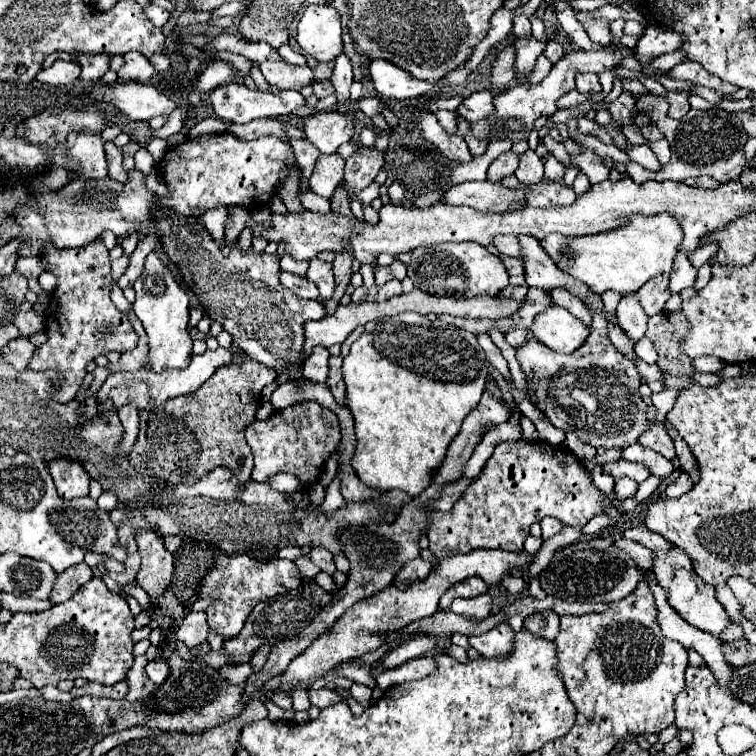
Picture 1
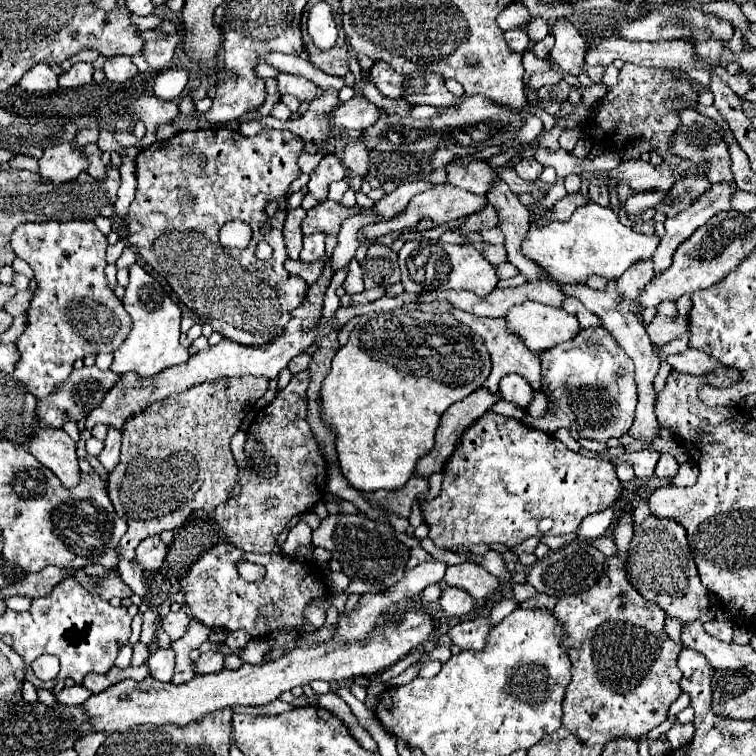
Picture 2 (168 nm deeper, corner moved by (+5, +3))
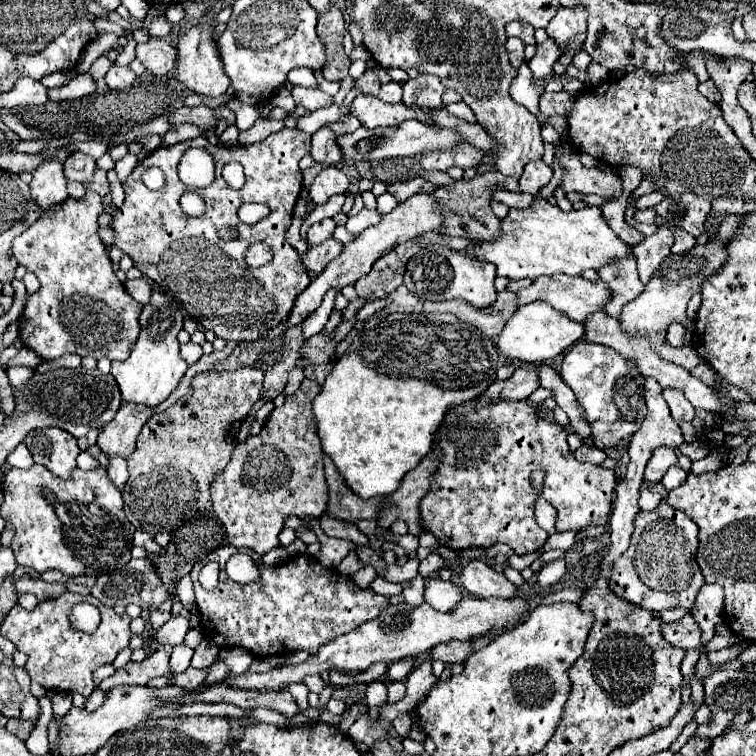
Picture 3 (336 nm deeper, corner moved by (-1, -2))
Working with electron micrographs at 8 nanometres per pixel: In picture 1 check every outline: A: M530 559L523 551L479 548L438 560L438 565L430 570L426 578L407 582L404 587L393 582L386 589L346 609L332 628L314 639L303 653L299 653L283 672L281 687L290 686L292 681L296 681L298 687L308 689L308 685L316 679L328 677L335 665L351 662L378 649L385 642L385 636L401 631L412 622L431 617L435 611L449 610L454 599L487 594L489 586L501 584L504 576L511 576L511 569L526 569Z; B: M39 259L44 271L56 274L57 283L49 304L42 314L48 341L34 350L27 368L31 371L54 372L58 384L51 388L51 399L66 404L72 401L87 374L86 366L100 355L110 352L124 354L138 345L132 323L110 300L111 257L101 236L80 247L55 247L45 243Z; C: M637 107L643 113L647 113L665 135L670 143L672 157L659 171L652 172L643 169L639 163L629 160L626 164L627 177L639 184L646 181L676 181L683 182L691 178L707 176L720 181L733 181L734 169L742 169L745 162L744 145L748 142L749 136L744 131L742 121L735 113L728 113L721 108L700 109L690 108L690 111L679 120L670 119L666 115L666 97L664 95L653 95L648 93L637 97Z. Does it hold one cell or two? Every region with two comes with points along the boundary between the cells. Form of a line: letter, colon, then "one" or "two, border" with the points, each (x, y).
A: two, border (488, 586), (477, 574), (466, 576), (460, 582), (452, 584), (439, 597), (439, 609)
B: one
C: one

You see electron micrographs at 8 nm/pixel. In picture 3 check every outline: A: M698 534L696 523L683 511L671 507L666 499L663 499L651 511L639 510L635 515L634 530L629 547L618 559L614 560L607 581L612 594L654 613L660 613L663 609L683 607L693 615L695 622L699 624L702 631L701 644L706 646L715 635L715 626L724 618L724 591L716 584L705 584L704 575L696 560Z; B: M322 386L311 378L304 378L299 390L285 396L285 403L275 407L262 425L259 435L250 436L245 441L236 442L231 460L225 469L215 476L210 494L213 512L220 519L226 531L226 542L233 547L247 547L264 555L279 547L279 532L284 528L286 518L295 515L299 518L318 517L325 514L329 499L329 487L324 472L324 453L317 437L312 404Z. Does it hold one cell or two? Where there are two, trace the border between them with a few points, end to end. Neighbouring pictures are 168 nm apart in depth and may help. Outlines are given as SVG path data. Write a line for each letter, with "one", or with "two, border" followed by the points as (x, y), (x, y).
A: two, border (705, 584), (696, 593), (690, 611)
B: one

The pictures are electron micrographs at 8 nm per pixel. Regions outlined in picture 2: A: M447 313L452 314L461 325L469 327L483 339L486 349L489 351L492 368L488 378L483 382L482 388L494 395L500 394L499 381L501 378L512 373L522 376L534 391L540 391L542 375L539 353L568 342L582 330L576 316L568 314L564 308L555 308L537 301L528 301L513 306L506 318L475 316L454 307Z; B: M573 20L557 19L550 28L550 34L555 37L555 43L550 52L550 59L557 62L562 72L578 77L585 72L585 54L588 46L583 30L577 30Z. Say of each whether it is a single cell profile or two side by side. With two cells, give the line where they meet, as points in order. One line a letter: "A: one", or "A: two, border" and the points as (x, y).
A: two, border (505, 318), (505, 324), (508, 329), (514, 332), (530, 351), (538, 354)
B: one

